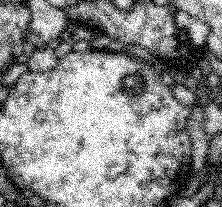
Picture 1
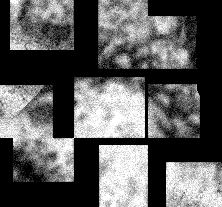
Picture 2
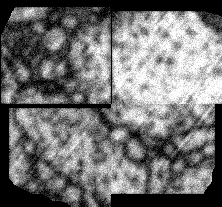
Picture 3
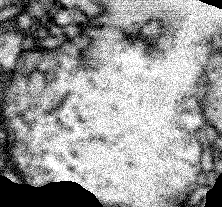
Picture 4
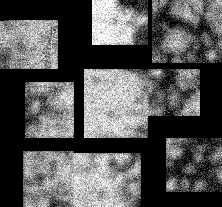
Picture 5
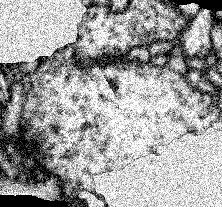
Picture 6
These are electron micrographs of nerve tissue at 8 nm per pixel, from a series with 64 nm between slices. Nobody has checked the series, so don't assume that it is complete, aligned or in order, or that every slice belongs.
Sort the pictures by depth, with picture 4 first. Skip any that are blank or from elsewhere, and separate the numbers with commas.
4, 5, 1, 6, 2, 3

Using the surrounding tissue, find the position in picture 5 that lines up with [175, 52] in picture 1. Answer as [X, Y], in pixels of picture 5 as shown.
[176, 24]

